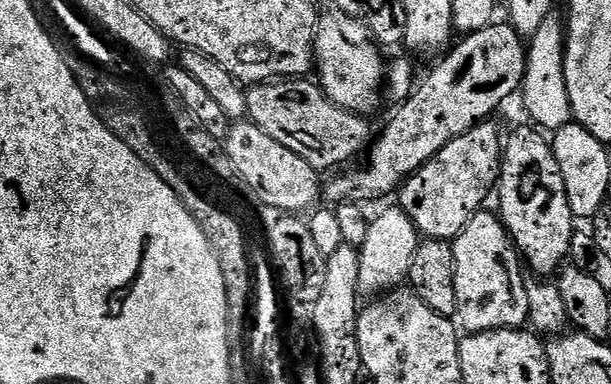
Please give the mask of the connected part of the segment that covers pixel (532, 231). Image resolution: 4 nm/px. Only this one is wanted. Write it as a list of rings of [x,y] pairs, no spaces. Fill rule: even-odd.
[[[529,127],[518,128],[505,137],[496,185],[496,212],[529,271],[531,268],[542,276],[553,277],[567,263],[576,218],[568,206],[568,190],[564,174],[560,174],[560,162],[554,157],[553,143],[547,137],[545,140],[537,127]]]

